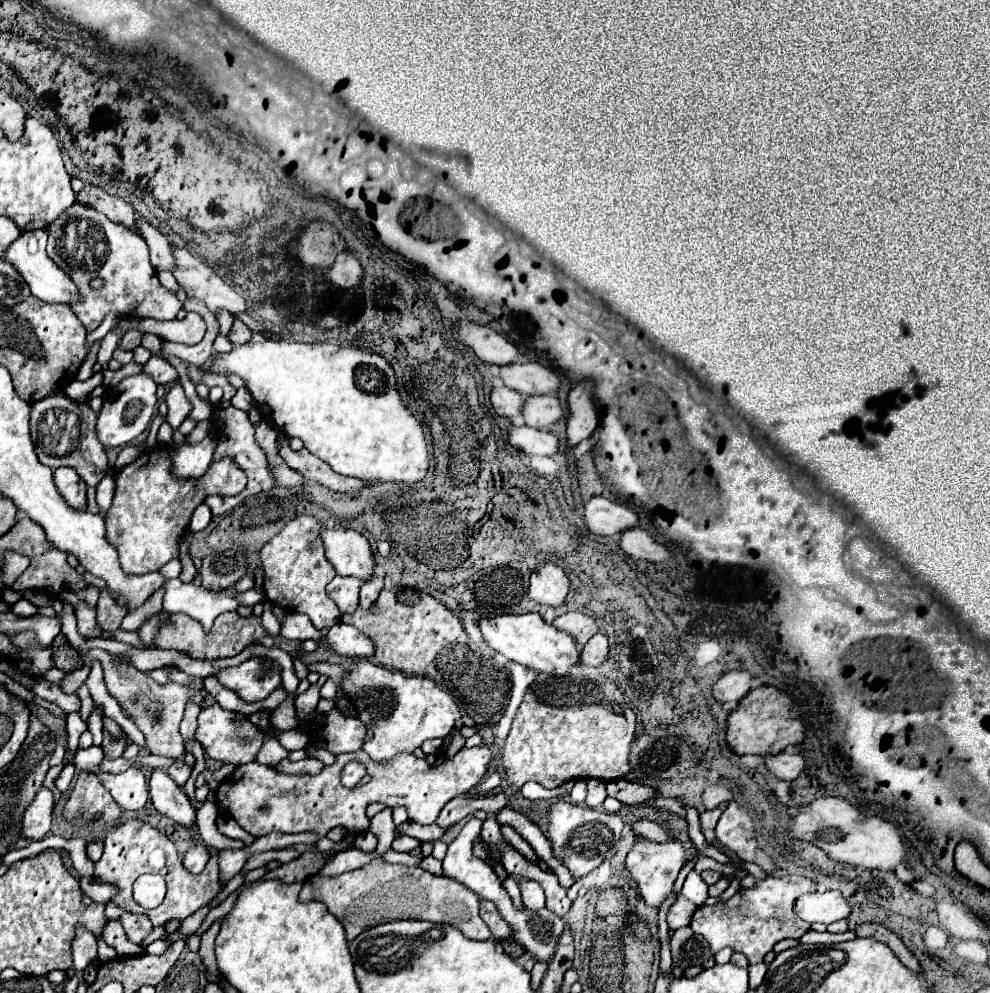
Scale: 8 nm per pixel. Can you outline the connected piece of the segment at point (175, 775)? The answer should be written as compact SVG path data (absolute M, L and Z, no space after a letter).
M176 760L170 768L168 768L168 776L178 784L178 786L184 786L186 780L190 778L190 768L184 764L184 760Z

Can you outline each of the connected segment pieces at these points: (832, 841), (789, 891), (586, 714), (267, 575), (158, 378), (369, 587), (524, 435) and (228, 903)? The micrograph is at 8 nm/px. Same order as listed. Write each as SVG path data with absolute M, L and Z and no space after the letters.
M824 796L824 798L816 798L810 804L798 806L784 832L790 840L812 842L820 850L824 850L832 860L852 866L890 870L892 866L904 864L906 858L906 848L900 840L900 830L896 826L882 820L880 816L860 814L844 798Z
M768 876L764 880L756 880L752 888L740 888L726 902L718 902L714 906L698 906L690 928L706 938L712 954L728 946L734 952L744 954L750 964L756 964L764 960L776 942L784 938L800 940L810 930L810 926L804 924L792 910L792 902L798 896L816 890L816 884L802 876Z
M540 672L526 690L504 744L506 784L512 796L518 796L526 780L534 780L544 788L556 788L574 778L622 778L630 770L628 752L634 730L636 714L612 682Z
M298 516L296 520L286 524L284 530L276 534L262 550L262 588L272 604L306 614L316 628L330 628L340 622L340 612L334 600L330 600L326 594L326 586L336 576L336 570L326 558L320 530L322 522L312 516Z
M152 356L152 358L142 366L142 372L148 374L148 376L152 376L152 380L154 380L156 384L170 384L170 382L178 380L178 374L176 374L176 370L172 368L172 364L166 362L164 358L156 358L156 356Z
M374 576L372 580L368 580L368 584L364 584L362 590L360 590L360 606L372 608L374 602L378 600L382 588L384 588L384 580L380 576Z
M510 426L508 444L522 450L526 456L552 456L558 450L558 438L552 432L530 428L530 426Z
M242 885L236 892L232 893L228 898L220 904L220 906L216 906L216 908L212 908L210 912L208 912L208 916L206 916L206 920L202 922L202 926L200 926L200 930L196 932L196 936L200 936L200 934L204 934L216 920L220 920L220 918L224 918L228 912L230 912L230 908L234 906L234 902L236 901L236 898L238 897L238 894L240 893L240 890L244 888L244 885Z

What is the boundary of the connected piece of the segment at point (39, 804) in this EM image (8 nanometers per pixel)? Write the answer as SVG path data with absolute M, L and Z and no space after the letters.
M40 788L40 792L34 796L32 804L26 808L24 818L22 818L20 832L24 838L42 840L50 832L52 806L54 806L52 792L46 788Z

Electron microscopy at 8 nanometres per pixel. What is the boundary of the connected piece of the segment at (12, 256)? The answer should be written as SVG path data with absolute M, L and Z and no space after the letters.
M36 230L36 232L22 232L18 240L14 240L8 250L4 252L4 260L10 262L20 276L24 278L24 282L28 284L30 292L44 300L44 302L64 302L64 304L72 304L78 300L78 292L76 286L72 284L72 280L68 280L68 276L64 272L60 272L60 268L56 268L56 264L46 256L46 230Z

